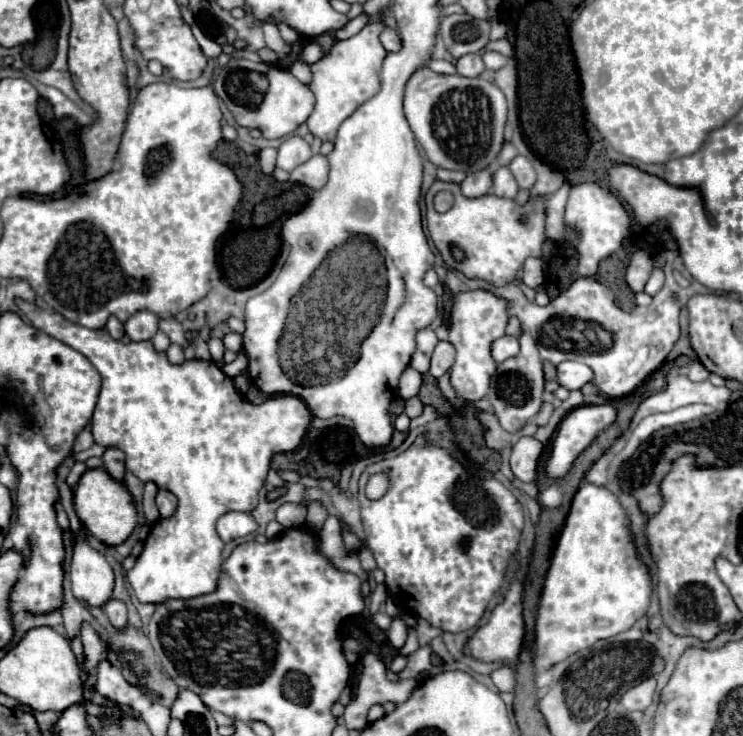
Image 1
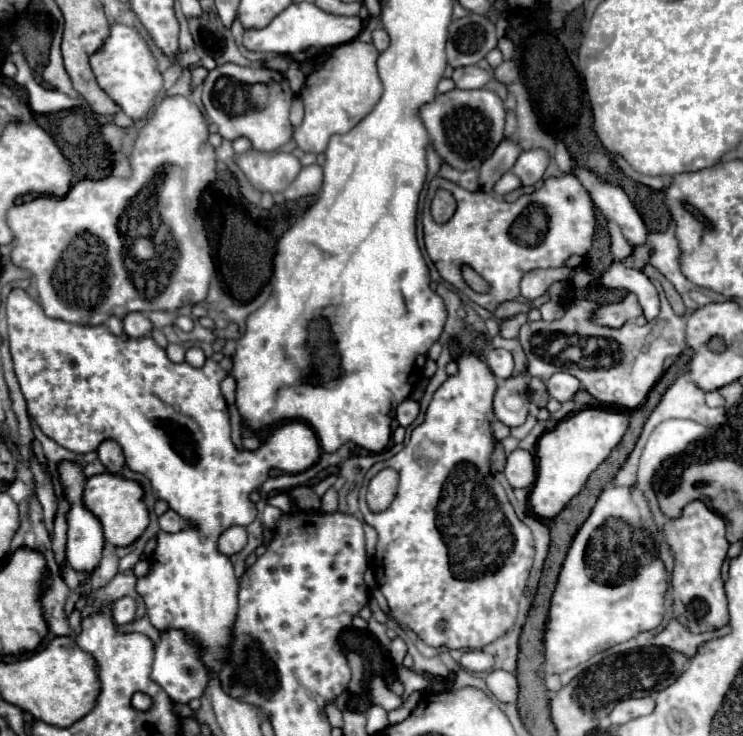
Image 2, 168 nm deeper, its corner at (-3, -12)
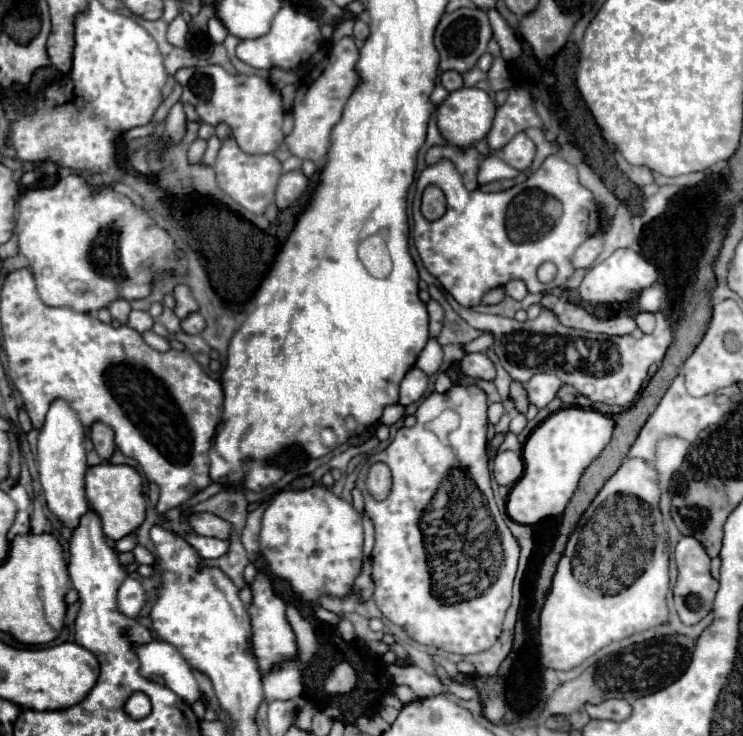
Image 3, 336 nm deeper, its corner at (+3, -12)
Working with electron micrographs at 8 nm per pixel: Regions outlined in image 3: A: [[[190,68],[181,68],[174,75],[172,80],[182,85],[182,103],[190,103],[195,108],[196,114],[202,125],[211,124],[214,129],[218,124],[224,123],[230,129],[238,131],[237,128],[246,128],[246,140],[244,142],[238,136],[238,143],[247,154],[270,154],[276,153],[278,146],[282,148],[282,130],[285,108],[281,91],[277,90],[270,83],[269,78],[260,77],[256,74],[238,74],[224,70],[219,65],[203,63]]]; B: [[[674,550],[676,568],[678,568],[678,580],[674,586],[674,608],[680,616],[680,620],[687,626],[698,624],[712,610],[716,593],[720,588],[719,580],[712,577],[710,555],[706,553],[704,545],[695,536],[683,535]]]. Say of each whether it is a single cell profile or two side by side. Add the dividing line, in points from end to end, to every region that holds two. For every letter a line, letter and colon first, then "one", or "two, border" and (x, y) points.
A: one
B: one

